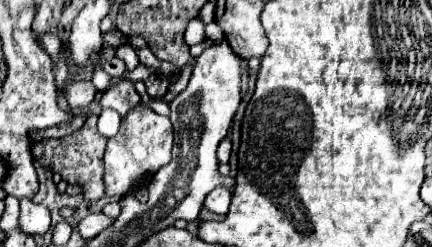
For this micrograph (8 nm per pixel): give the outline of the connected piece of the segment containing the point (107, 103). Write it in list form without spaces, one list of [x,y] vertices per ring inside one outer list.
[[[124,80],[120,82],[118,86],[114,88],[108,88],[106,92],[102,92],[102,98],[100,98],[100,106],[106,110],[116,110],[122,118],[134,108],[142,104],[142,98],[140,94],[134,90],[134,84],[130,80]]]

